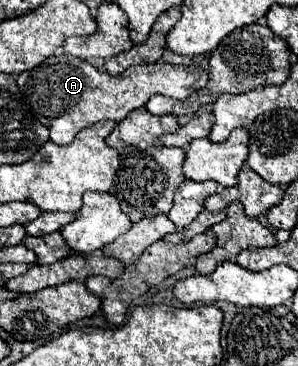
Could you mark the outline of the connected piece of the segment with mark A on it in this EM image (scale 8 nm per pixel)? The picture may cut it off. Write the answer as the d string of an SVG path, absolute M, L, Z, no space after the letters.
M61 54L61 56L49 56L33 70L21 72L17 78L17 86L27 106L33 108L35 118L49 128L51 142L71 144L77 132L83 130L85 126L91 126L99 120L121 122L135 108L143 108L149 102L149 98L155 94L185 100L193 92L201 90L207 84L207 80L209 74L203 68L175 66L167 62L139 64L127 68L119 76L111 76L91 66L87 60Z

